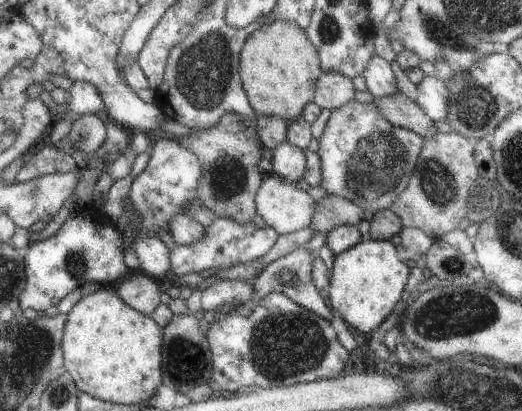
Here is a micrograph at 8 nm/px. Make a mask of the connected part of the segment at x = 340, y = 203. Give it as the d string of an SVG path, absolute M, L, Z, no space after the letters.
M327 194L316 205L309 225L315 234L330 232L335 227L346 224L358 226L364 219L364 210L361 207L336 194Z

